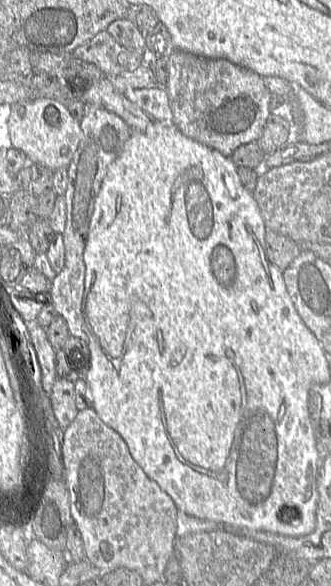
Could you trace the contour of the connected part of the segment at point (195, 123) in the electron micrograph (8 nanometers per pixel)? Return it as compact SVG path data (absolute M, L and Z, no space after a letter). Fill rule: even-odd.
M175 50L168 58L168 80L164 88L173 113L173 125L185 136L231 157L240 145L256 142L270 114L272 94L266 88L263 77L238 66L227 59L209 59L192 53Z

